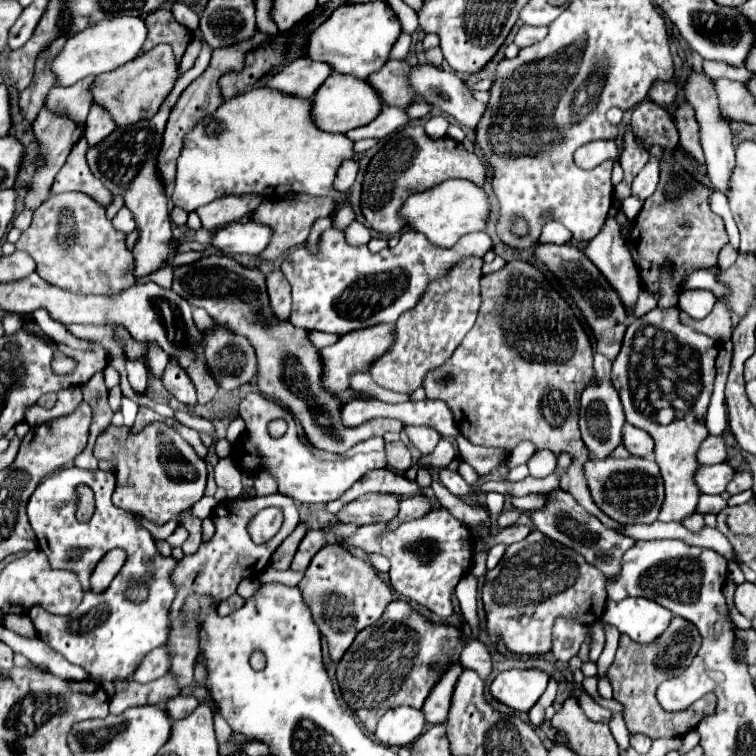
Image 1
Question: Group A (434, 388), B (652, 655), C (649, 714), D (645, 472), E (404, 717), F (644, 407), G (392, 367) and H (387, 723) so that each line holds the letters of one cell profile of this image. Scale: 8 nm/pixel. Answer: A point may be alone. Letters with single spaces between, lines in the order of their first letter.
A
B C
D
E H
F
G

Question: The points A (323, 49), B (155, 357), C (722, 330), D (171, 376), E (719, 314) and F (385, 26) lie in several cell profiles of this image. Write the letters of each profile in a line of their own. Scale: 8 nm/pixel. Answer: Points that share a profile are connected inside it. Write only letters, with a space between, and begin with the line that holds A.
A F
B
C E
D

